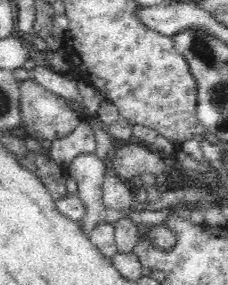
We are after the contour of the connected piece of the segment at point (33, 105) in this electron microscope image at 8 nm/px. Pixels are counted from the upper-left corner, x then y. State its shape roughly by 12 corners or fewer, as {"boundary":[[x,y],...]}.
{"boundary":[[34,79],[19,86],[23,134],[68,136],[78,112]]}

